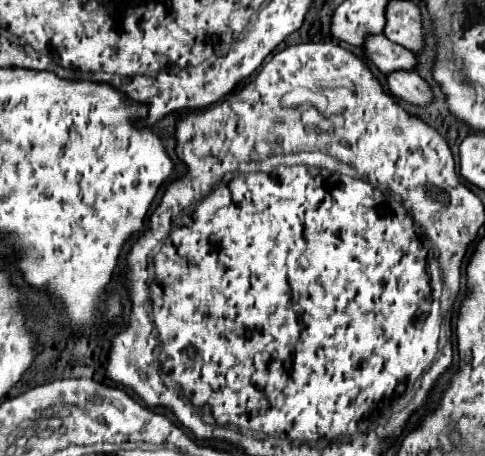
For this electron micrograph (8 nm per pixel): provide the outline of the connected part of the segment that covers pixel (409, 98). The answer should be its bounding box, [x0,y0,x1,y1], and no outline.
[388,71,434,107]

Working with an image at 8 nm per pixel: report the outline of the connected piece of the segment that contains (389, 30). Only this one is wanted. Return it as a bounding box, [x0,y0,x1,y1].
[386,1,424,53]

